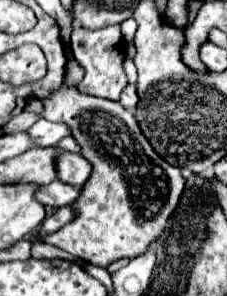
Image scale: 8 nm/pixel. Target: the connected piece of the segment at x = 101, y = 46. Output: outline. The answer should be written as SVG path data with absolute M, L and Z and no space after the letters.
M75 26L73 34L71 34L71 52L73 52L75 60L79 62L79 66L85 70L85 76L77 86L79 92L87 94L87 96L97 96L97 98L117 102L121 90L127 84L127 78L123 72L125 42L123 42L119 26L109 26L109 28L101 28L101 30L85 30L85 28Z

